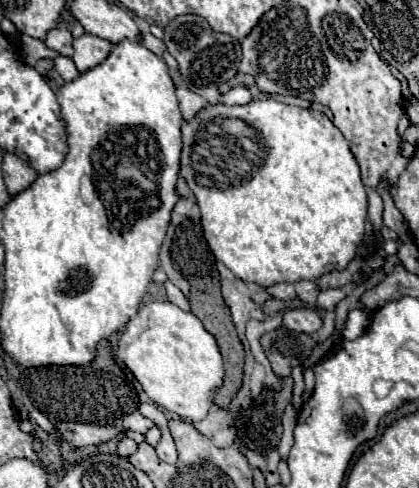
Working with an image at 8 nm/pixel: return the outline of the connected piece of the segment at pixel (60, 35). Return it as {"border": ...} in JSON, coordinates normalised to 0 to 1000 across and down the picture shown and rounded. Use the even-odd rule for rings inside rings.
{"border":[[[122,59],[107,80],[112,96],[141,105],[155,117],[174,113],[174,72],[165,59]]]}

